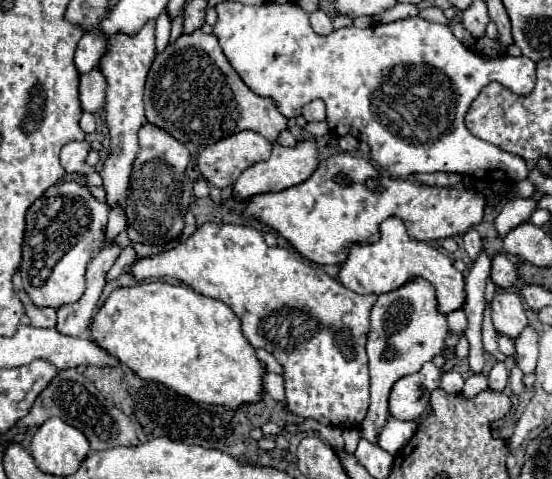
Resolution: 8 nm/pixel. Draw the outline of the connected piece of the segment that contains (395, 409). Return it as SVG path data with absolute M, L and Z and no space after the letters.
M426 363L418 373L398 379L388 397L390 415L400 421L418 419L430 403L430 393L440 387L440 377L442 371L434 363Z

